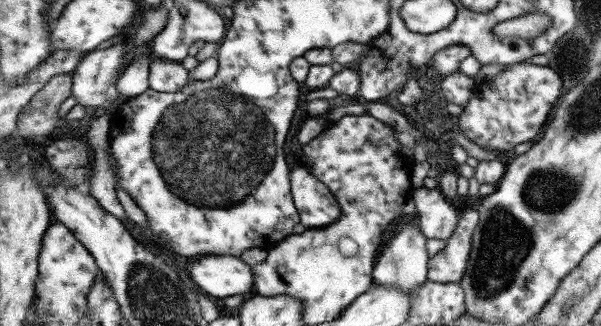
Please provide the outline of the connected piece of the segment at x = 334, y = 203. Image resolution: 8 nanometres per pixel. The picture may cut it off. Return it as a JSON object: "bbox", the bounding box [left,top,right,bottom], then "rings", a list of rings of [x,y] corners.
{"bbox":[291,164,342,229],"rings":[[[305,164],[291,173],[292,193],[306,229],[324,228],[342,215],[338,198]]]}

